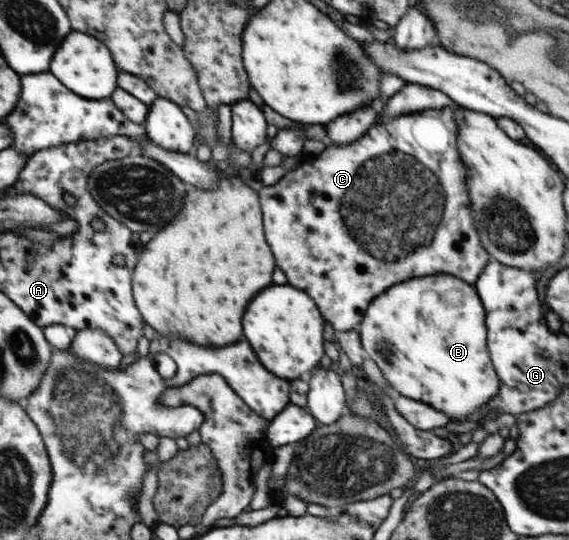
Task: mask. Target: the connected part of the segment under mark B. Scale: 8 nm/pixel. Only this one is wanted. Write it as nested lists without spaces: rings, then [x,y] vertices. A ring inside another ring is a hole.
[[[436,274],[436,276],[424,276],[424,278],[414,278],[414,280],[406,280],[402,284],[394,284],[390,288],[386,289],[380,296],[377,296],[366,309],[363,314],[362,322],[358,326],[358,332],[360,340],[364,350],[368,352],[371,360],[374,360],[378,365],[378,368],[382,371],[384,378],[388,381],[388,384],[400,392],[401,396],[406,396],[411,400],[422,402],[429,405],[431,408],[438,410],[438,412],[446,414],[453,422],[464,422],[467,419],[471,419],[472,414],[478,413],[486,404],[489,404],[491,400],[495,400],[498,395],[500,386],[500,379],[497,372],[494,371],[494,365],[490,360],[488,354],[488,348],[486,348],[486,322],[484,322],[485,308],[476,294],[476,290],[462,282],[460,278],[452,276],[451,274]]]

